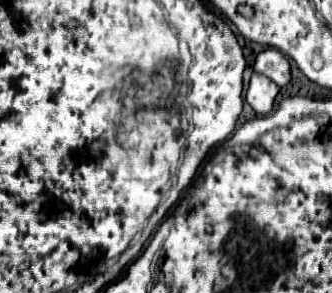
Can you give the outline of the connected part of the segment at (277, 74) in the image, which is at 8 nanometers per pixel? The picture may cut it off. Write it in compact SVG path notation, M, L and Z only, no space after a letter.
M266 49L256 57L254 71L272 79L278 87L284 87L290 81L290 63L276 49Z

